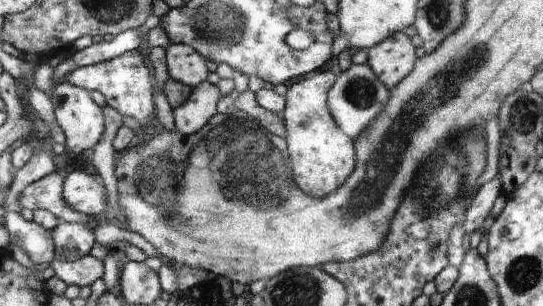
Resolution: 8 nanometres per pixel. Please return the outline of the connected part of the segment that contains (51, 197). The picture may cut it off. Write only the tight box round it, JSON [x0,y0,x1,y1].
[23,172,95,226]

